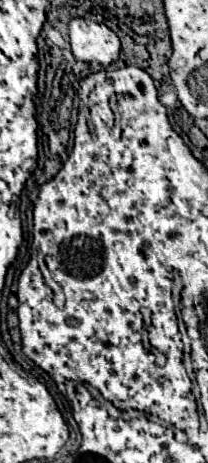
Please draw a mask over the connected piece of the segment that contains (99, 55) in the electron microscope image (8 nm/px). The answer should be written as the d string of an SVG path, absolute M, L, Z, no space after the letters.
M75 17L69 23L71 51L79 61L97 61L109 65L119 59L119 37L103 23L95 23L83 17Z

